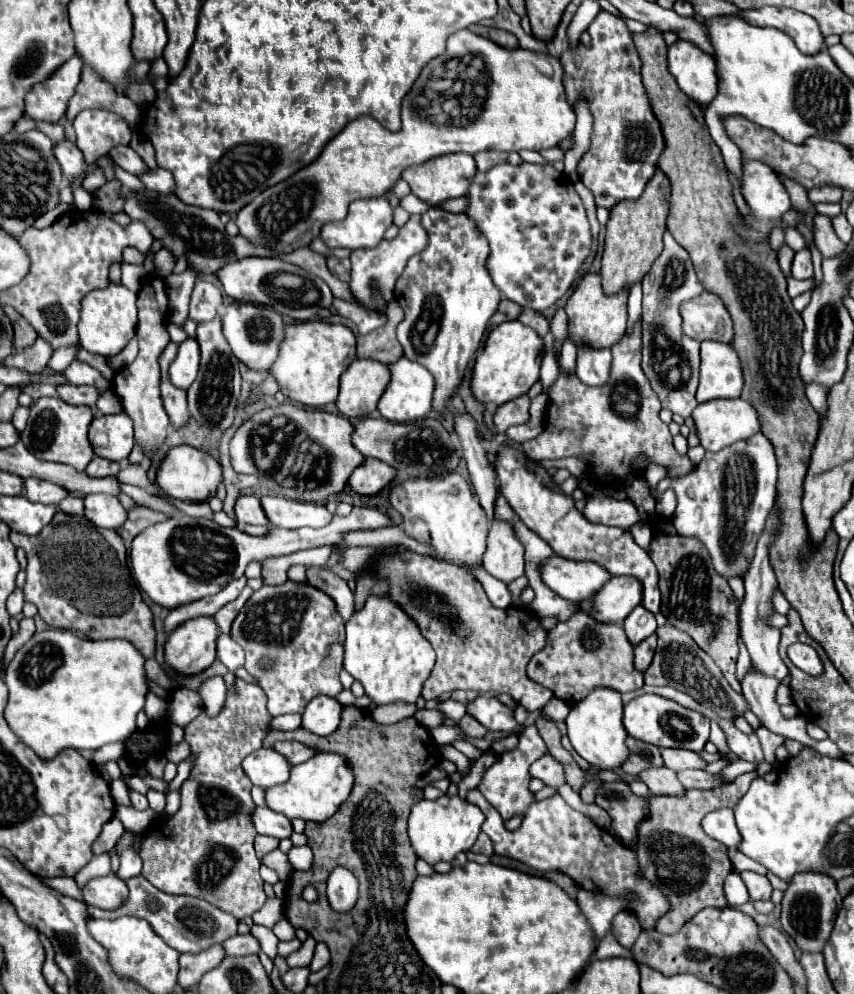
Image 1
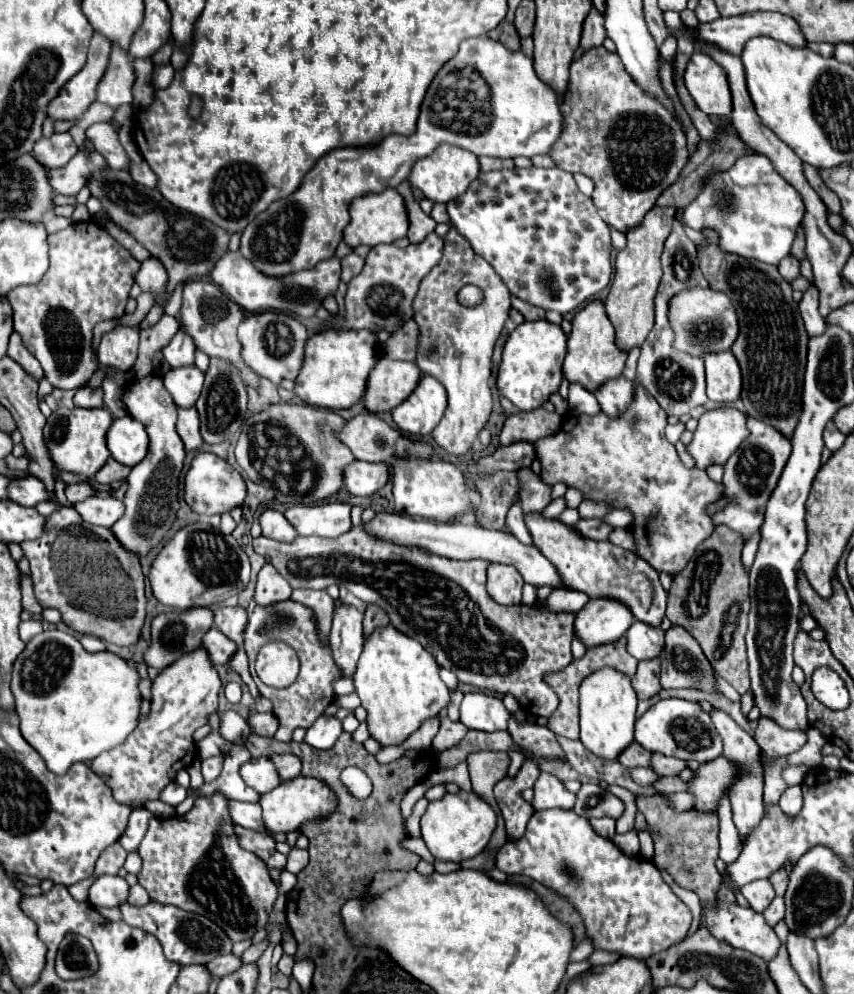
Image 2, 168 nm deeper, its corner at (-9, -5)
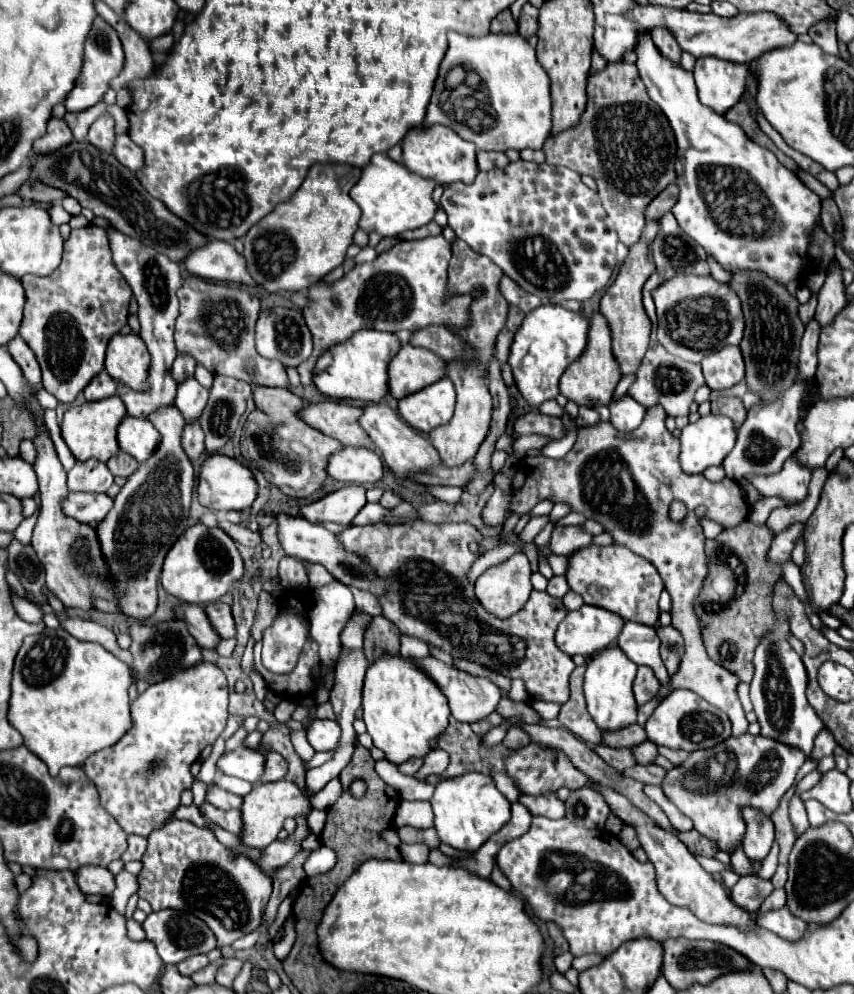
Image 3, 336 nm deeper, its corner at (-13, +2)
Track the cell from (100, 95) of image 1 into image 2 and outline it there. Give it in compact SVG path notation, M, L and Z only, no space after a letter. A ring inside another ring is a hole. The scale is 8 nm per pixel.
M114 44L108 68L96 90L96 100L112 108L118 108L122 104L132 104L132 92L130 92L132 84L134 84L132 64L128 62L126 52L118 44Z

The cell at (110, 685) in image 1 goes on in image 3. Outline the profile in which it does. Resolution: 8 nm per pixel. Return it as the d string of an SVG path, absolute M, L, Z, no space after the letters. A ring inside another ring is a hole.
M44 629L40 635L26 637L14 663L12 695L8 701L8 721L24 737L24 745L40 757L52 777L58 775L62 767L82 765L92 753L114 745L130 727L130 699L128 687L132 685L132 675L126 663L114 657L98 643L86 643L64 629Z

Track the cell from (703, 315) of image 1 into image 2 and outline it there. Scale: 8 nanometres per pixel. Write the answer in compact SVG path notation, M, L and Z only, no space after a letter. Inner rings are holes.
M692 288L676 294L670 300L670 324L676 332L674 348L694 356L728 350L738 336L738 316L730 298L712 288Z

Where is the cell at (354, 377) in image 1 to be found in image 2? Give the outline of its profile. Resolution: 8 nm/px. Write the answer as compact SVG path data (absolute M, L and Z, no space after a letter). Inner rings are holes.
M378 360L368 376L362 404L368 412L378 414L396 408L416 388L422 372L414 362Z

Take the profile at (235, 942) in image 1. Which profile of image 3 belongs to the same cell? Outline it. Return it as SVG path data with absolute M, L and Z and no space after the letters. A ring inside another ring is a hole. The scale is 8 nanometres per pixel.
M196 955L196 957L188 957L188 959L180 961L176 967L178 967L178 971L180 971L182 975L190 977L192 973L196 973L198 969L202 969L202 967L206 967L206 965L208 965L206 955Z

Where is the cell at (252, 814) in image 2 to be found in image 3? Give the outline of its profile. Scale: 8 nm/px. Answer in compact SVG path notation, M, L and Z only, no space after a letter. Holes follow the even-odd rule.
M210 783L206 789L206 801L212 803L218 809L240 809L242 807L242 797L228 793L220 789L216 783Z

